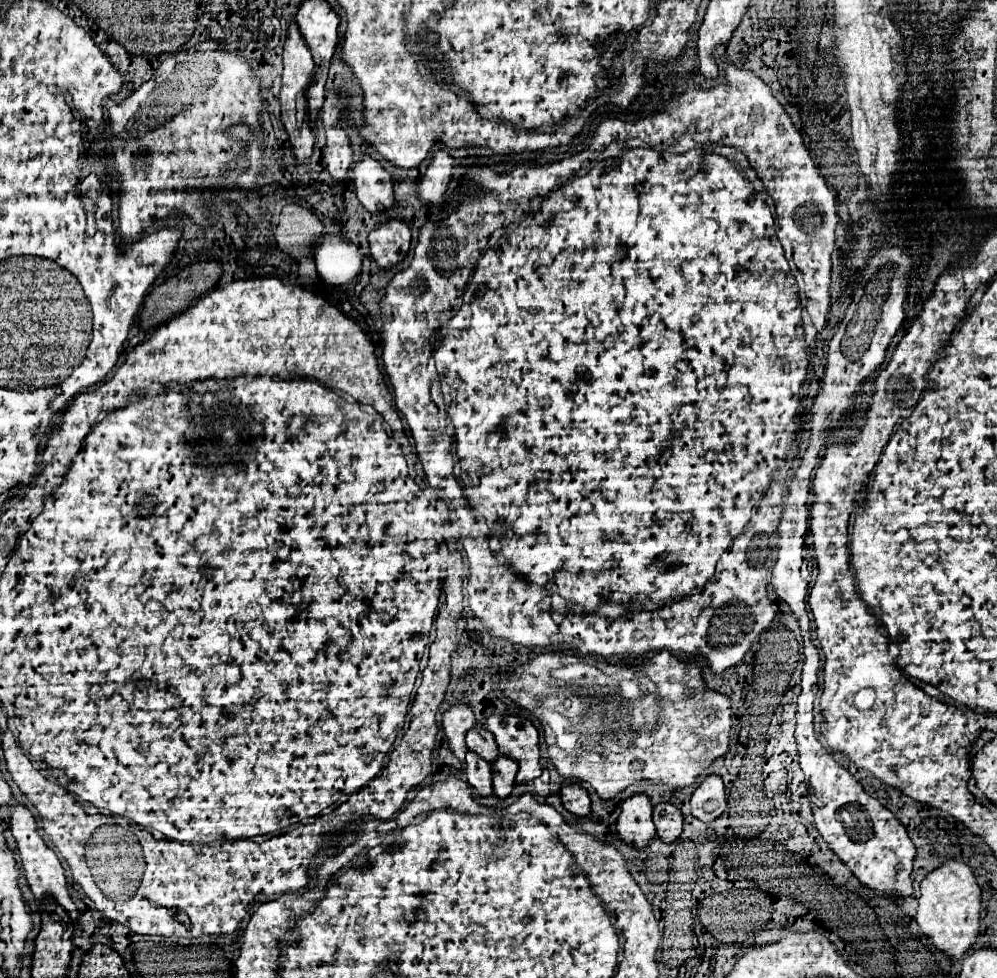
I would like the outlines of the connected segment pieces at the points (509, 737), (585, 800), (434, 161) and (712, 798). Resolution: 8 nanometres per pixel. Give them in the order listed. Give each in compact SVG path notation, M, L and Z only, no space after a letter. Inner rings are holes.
M489 715L483 721L499 745L499 753L513 757L519 763L517 783L533 781L541 775L539 765L539 733L533 723L527 723L519 715Z
M569 783L565 787L561 787L559 791L561 795L561 801L563 801L563 807L571 813L575 813L577 817L585 817L589 815L591 811L591 801L589 801L589 793L579 787L577 783Z
M437 151L431 157L431 163L425 169L425 175L421 177L421 183L417 189L419 197L425 203L433 203L433 205L443 203L443 195L445 195L447 185L451 181L453 167L455 167L455 159L445 151Z
M707 775L691 797L691 815L709 823L727 809L727 795L719 775Z

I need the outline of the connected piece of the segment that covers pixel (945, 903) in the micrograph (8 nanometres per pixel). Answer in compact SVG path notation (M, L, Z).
M947 859L943 865L933 869L921 881L917 925L921 931L933 939L935 947L959 959L969 951L979 933L979 909L981 909L981 889L973 875L973 869L961 859Z

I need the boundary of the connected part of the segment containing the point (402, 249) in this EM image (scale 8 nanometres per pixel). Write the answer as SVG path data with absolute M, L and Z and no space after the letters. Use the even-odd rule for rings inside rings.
M389 219L369 233L371 257L381 269L397 265L411 245L411 229L403 219Z

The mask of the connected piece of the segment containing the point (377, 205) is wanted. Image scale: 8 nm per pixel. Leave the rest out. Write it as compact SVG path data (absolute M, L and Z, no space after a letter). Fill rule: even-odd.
M369 155L353 165L353 185L365 209L381 211L393 205L391 175Z

